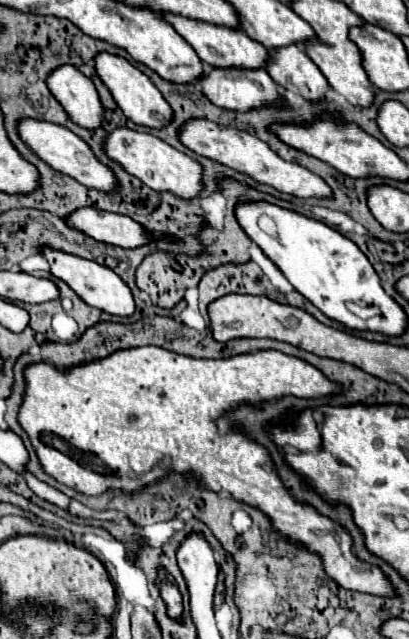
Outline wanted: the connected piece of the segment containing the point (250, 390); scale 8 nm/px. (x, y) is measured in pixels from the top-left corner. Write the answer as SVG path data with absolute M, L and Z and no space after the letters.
M139 347L133 351L115 351L109 359L83 363L69 371L59 371L51 363L37 363L25 371L25 377L27 391L19 411L19 423L27 431L43 469L59 483L85 495L101 495L113 487L129 493L139 491L145 483L153 483L153 479L161 479L161 475L165 475L161 461L167 471L193 471L211 491L223 491L241 503L259 503L259 509L273 519L273 527L277 527L277 531L289 535L289 539L305 543L309 551L317 551L317 555L321 555L325 571L343 589L381 597L393 595L393 587L381 567L365 563L353 553L353 537L343 525L317 513L317 509L307 503L297 503L289 495L271 453L261 443L243 435L237 427L231 427L225 435L217 433L217 421L243 403L259 405L287 395L299 399L341 395L343 387L327 379L311 363L279 351L255 351L229 359L195 359L161 347Z

